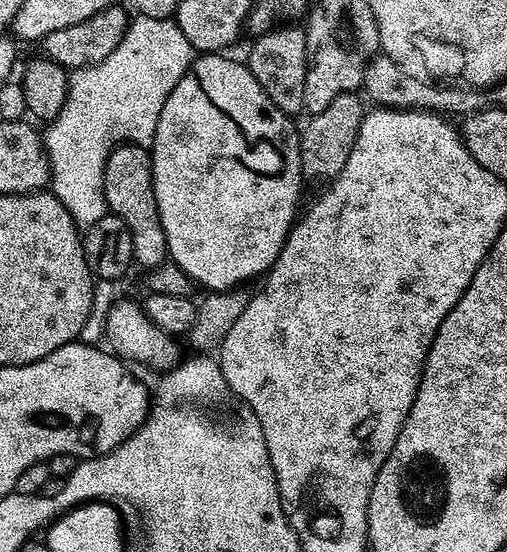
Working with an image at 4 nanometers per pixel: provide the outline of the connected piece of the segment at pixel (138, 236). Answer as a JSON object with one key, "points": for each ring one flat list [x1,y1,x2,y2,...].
{"points":[[124,143,111,150,104,166,104,198,107,209,122,219,132,234,134,264,142,267,142,270,149,270,167,263,168,242,160,222,160,210,156,206,152,162,147,149,139,144]]}

